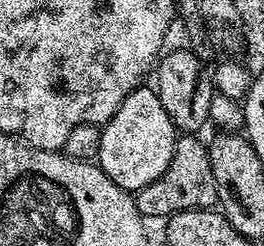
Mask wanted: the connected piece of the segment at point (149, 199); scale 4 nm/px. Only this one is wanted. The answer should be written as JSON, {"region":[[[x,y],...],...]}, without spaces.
{"region":[[[196,133],[177,134],[174,157],[170,157],[166,173],[135,192],[136,208],[145,220],[164,221],[169,215],[177,215],[183,211],[203,211],[217,206],[218,185],[214,181],[214,169],[210,169],[208,143],[200,140],[200,137]]]}

